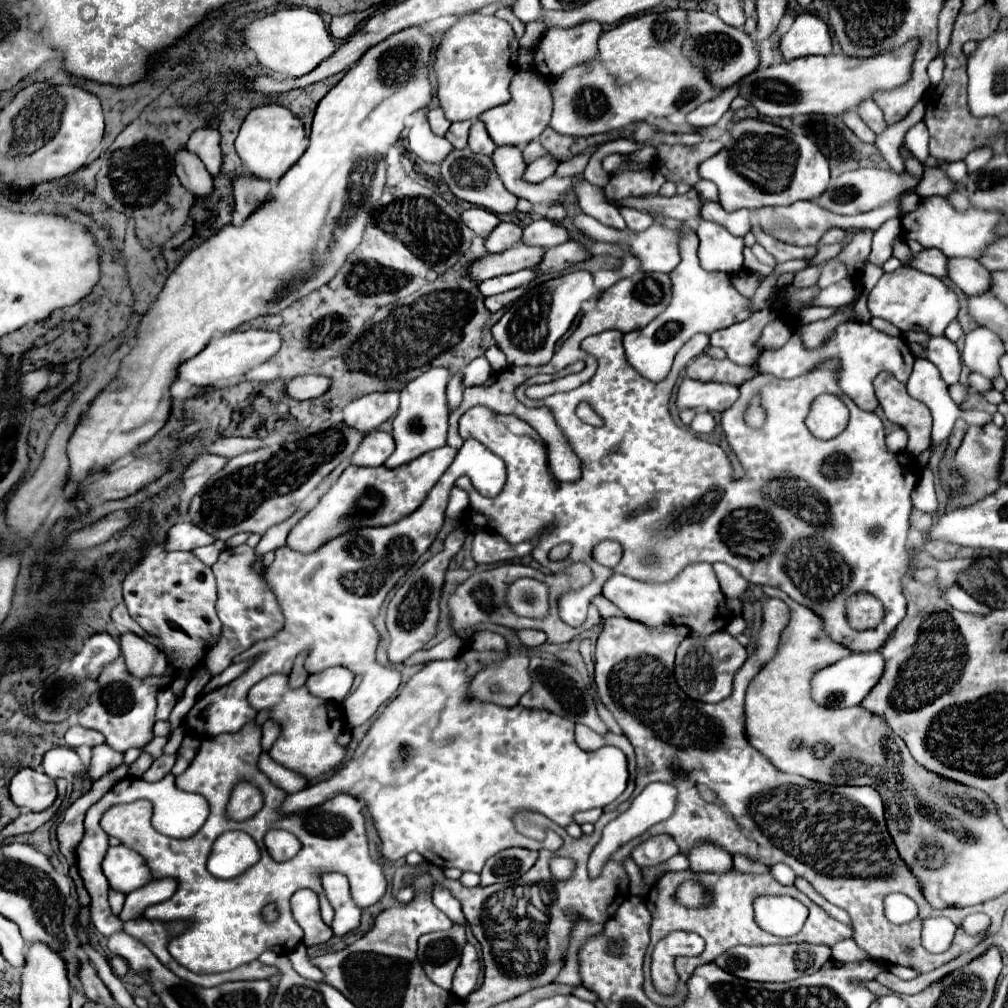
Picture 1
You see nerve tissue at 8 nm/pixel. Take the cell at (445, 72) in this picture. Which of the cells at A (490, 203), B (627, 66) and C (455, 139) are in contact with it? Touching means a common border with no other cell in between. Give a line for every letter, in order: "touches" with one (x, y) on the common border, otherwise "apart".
A: apart
B: apart
C: touches (462, 120)

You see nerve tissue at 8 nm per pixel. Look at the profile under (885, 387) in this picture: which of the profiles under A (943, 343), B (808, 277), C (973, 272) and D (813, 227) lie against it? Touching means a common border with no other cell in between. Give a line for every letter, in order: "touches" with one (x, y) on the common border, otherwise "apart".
A: apart
B: apart
C: apart
D: apart

